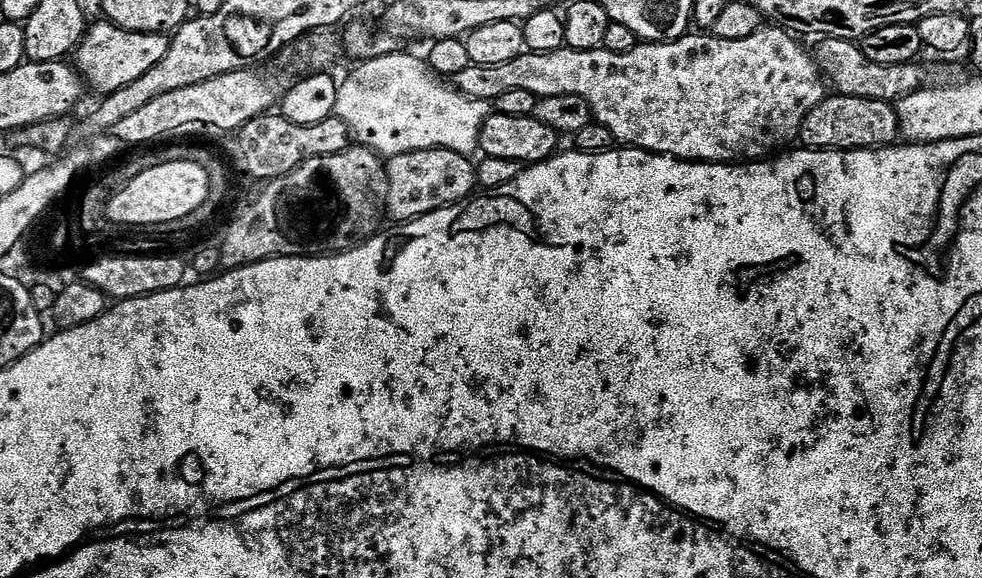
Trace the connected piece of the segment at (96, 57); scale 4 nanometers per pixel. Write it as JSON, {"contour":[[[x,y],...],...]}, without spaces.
{"contour":[[[103,22],[87,29],[83,40],[75,49],[74,68],[82,77],[83,83],[97,88],[100,94],[117,92],[122,86],[146,74],[166,56],[169,37],[159,32],[128,32],[117,24]]]}

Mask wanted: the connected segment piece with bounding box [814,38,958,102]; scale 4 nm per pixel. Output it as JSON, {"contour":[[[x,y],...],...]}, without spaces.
{"contour":[[[824,38],[814,48],[814,59],[829,85],[832,84],[837,93],[854,98],[870,98],[871,100],[887,100],[895,102],[904,96],[914,94],[925,86],[947,86],[957,83],[958,76],[948,64],[932,64],[923,68],[920,62],[911,64],[879,64],[870,62],[860,49],[859,43],[851,40]]]}

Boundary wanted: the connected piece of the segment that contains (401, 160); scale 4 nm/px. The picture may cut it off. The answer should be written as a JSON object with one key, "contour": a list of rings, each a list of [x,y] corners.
{"contour":[[[431,148],[387,157],[386,216],[392,222],[417,220],[439,208],[467,201],[477,191],[476,164],[454,150]]]}

